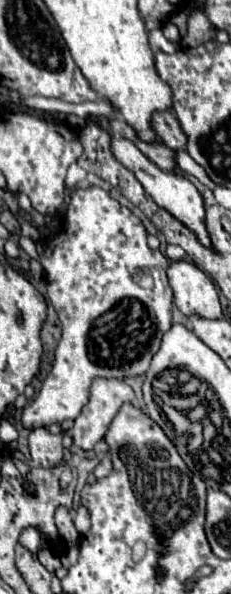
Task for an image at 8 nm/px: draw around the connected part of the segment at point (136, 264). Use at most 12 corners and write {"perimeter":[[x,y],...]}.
{"perimeter":[[101,188],[39,256],[63,336],[23,428],[143,376],[169,258]]}

